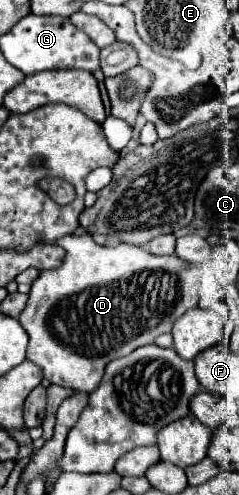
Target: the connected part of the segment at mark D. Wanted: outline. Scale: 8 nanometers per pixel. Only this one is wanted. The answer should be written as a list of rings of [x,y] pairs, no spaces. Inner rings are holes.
[[[69,234],[69,236],[63,236],[57,240],[59,246],[65,248],[65,258],[63,258],[63,264],[59,268],[53,268],[53,270],[43,270],[39,274],[39,278],[31,284],[31,292],[29,292],[29,302],[25,306],[25,310],[21,312],[19,316],[19,322],[21,326],[25,328],[25,332],[29,334],[29,346],[27,346],[27,360],[39,364],[43,368],[43,374],[45,378],[51,382],[51,384],[59,384],[59,386],[65,386],[65,388],[71,388],[71,390],[77,390],[77,392],[93,392],[99,382],[101,382],[101,376],[103,376],[103,370],[105,366],[115,360],[115,358],[121,358],[121,356],[127,356],[131,354],[133,350],[141,348],[141,346],[147,346],[147,344],[153,344],[155,338],[159,334],[165,334],[171,330],[171,324],[185,314],[185,310],[189,308],[195,308],[199,298],[201,298],[201,272],[197,268],[193,268],[193,264],[187,264],[185,260],[177,258],[177,256],[155,256],[151,252],[147,252],[145,248],[139,248],[139,246],[133,246],[133,244],[119,244],[119,246],[99,246],[93,242],[93,238],[89,234],[83,234],[83,236],[75,236],[75,234]]]

